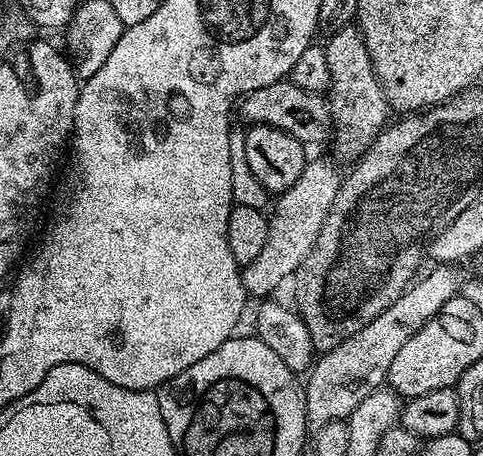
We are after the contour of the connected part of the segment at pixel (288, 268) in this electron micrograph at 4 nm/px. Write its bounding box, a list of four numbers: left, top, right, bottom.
[241,159,342,298]

